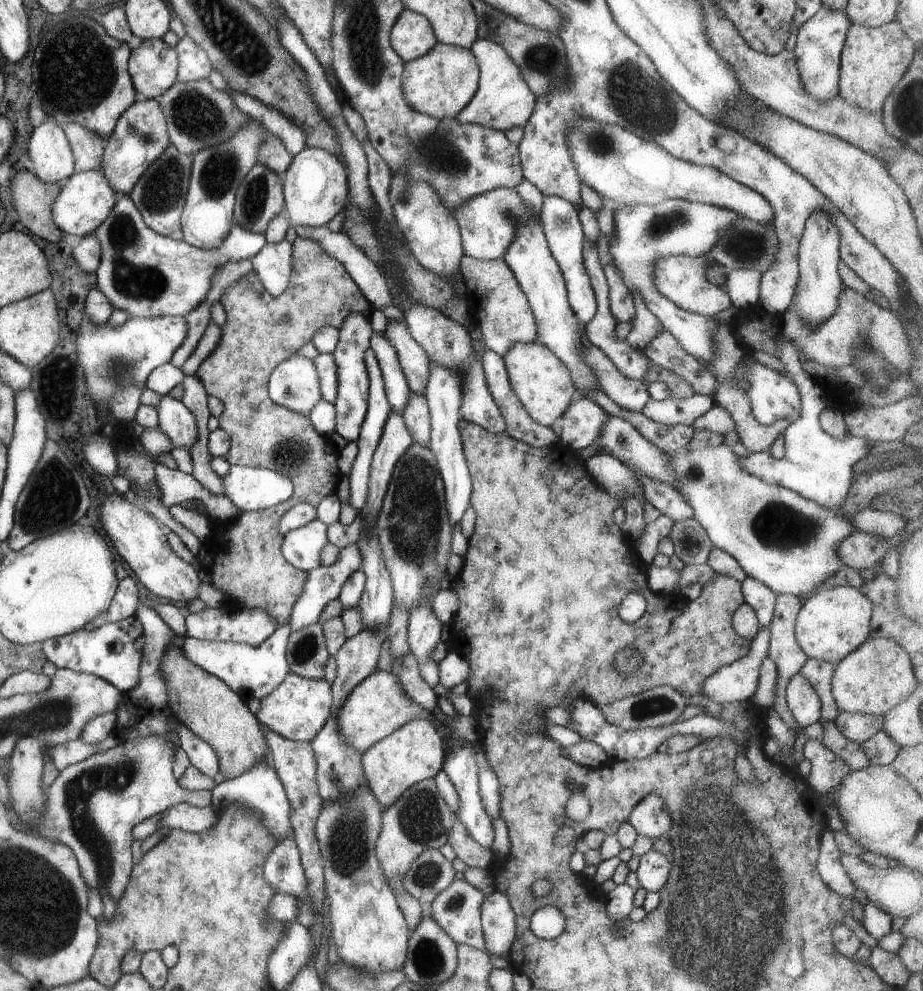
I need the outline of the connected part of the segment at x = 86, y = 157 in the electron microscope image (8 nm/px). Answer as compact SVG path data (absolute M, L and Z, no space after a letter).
M63 123L60 128L72 151L75 172L99 169L104 148L103 138L76 123Z

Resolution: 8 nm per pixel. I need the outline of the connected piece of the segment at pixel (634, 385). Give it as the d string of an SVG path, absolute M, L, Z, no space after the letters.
M585 334L584 341L586 342L584 357L594 368L602 392L622 409L640 412L650 398L646 390L647 383L624 378L603 352L585 340Z

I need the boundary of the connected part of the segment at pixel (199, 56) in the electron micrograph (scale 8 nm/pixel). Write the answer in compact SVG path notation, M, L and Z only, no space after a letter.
M183 36L174 47L174 52L178 61L177 81L185 83L208 78L212 69L208 56L193 40Z

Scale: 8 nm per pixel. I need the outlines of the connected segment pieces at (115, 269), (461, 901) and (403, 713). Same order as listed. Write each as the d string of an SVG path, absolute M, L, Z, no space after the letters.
M119 195L115 202L115 205L109 210L108 216L101 222L100 226L97 226L93 230L92 236L96 239L96 242L99 244L100 256L98 257L98 266L95 272L95 281L97 289L101 293L105 294L105 297L109 300L109 303L114 309L119 309L128 314L127 318L131 317L159 317L162 315L168 316L177 316L181 317L187 312L190 312L192 309L195 309L200 303L201 300L205 297L207 290L210 288L210 280L212 275L216 272L218 267L221 267L223 264L226 264L229 261L239 261L241 259L251 259L261 248L266 244L263 233L253 233L245 228L242 228L239 224L232 223L231 229L229 230L228 236L225 236L225 239L222 241L222 244L219 247L213 249L199 249L193 246L189 246L184 241L174 240L168 237L160 236L155 232L151 231L151 228L148 228L142 220L142 217L139 215L137 208L133 205L133 202L129 199L128 195Z
M453 880L449 886L437 893L437 896L430 902L425 911L429 914L429 918L433 922L439 924L439 928L449 936L455 944L463 943L477 950L485 951L489 956L489 962L492 968L505 969L510 972L514 971L513 964L508 956L495 956L491 952L487 952L485 948L485 940L483 940L483 929L480 921L480 906L483 900L483 894L473 888L467 880Z
M374 671L346 697L338 713L338 732L342 739L363 753L370 745L375 744L411 720L431 717L423 711L399 686L398 678L391 672Z

